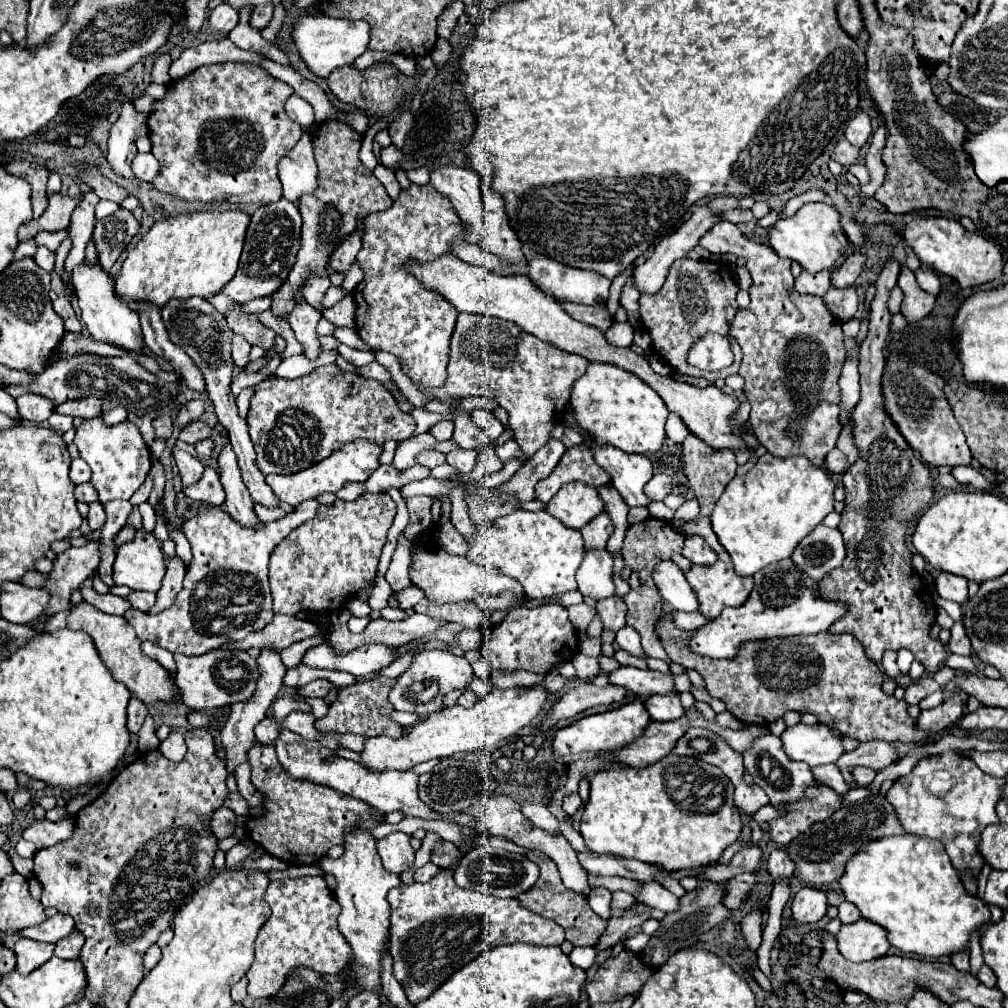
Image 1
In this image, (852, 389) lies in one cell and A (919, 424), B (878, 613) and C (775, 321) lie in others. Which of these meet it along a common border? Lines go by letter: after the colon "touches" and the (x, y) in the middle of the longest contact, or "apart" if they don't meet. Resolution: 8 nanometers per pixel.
A: apart
B: touches (858, 381)
C: touches (840, 391)

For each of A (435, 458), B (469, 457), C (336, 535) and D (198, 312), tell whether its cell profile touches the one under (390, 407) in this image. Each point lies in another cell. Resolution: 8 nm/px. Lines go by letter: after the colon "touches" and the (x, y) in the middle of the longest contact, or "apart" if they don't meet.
A: apart
B: apart
C: apart
D: touches (254, 449)

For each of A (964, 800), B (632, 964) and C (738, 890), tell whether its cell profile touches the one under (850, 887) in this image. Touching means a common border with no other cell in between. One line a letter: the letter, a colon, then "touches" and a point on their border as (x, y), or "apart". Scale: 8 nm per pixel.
A: touches (941, 844)
B: apart
C: apart

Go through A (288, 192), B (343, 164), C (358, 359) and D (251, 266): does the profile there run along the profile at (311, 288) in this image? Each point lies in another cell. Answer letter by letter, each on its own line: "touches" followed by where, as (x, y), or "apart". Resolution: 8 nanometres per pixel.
A: apart
B: touches (307, 277)
C: apart
D: apart

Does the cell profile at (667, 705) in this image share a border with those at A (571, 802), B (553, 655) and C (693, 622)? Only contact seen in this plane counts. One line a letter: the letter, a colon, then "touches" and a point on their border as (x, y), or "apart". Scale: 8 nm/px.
A: apart
B: apart
C: apart

